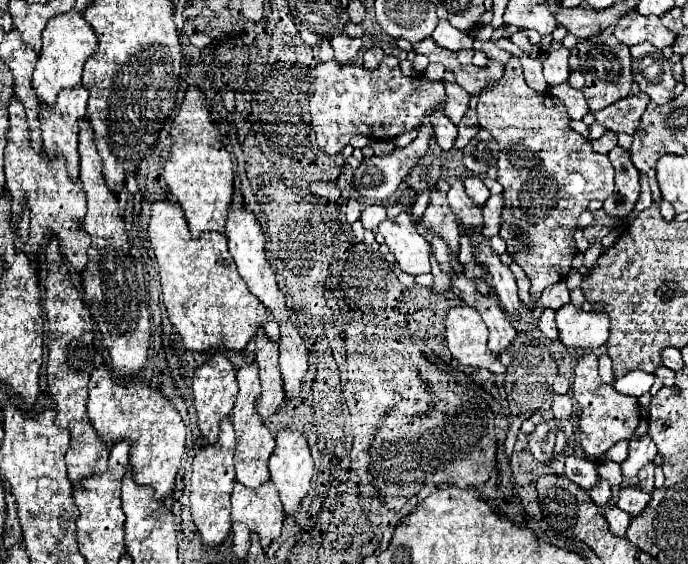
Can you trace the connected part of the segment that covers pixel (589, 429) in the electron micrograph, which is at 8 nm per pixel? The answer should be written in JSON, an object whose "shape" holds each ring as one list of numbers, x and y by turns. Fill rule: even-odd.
{"shape":[[582,354,572,376,572,396,580,406,580,444,588,458,596,460,620,440,632,440,632,434,640,422,640,406,636,396,616,392,612,384,604,384,598,376,598,356]]}

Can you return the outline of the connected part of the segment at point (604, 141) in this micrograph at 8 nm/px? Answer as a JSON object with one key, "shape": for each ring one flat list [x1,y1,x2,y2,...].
{"shape":[[608,130,602,138,592,140,592,148,594,148,596,152,602,152,602,154,608,154,614,146,616,146,616,134,610,132,610,130]]}

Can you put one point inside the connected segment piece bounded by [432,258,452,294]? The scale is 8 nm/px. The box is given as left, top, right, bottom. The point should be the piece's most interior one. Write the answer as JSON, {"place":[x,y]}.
{"place":[441,280]}

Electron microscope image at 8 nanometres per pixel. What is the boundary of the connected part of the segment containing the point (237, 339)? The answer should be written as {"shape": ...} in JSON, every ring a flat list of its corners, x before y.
{"shape":[[158,200,152,206,150,242,160,270,164,306,188,350,244,350,258,328,266,328,272,342,279,344,279,326,264,304,250,294,242,276,238,276,234,260,226,248,226,236,204,232,198,240,194,240,180,204]]}

